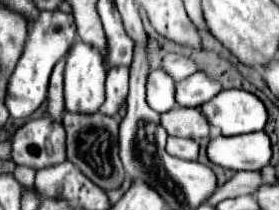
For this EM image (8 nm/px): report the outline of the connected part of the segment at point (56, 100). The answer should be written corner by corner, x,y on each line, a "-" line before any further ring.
65,57
55,65
51,73
51,83
49,83
49,115
53,119
61,119
61,113
65,109
63,103
63,69
65,69

